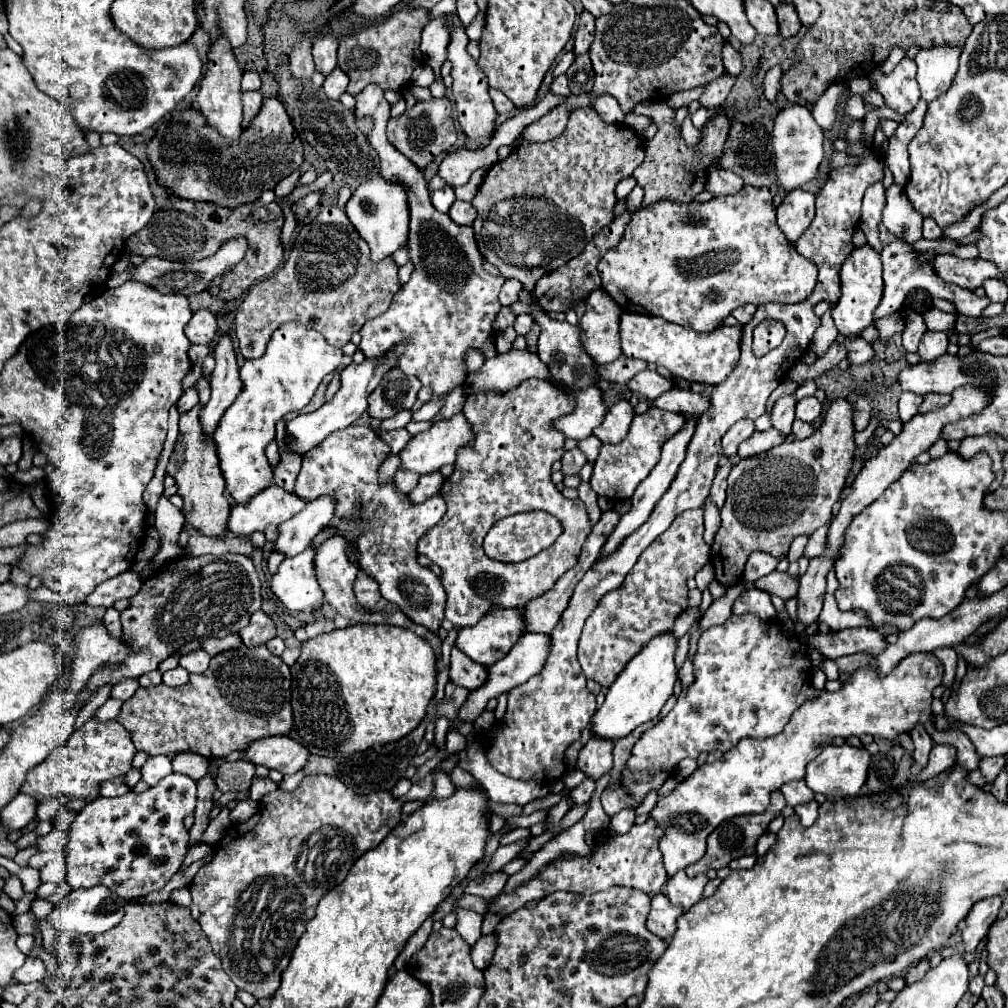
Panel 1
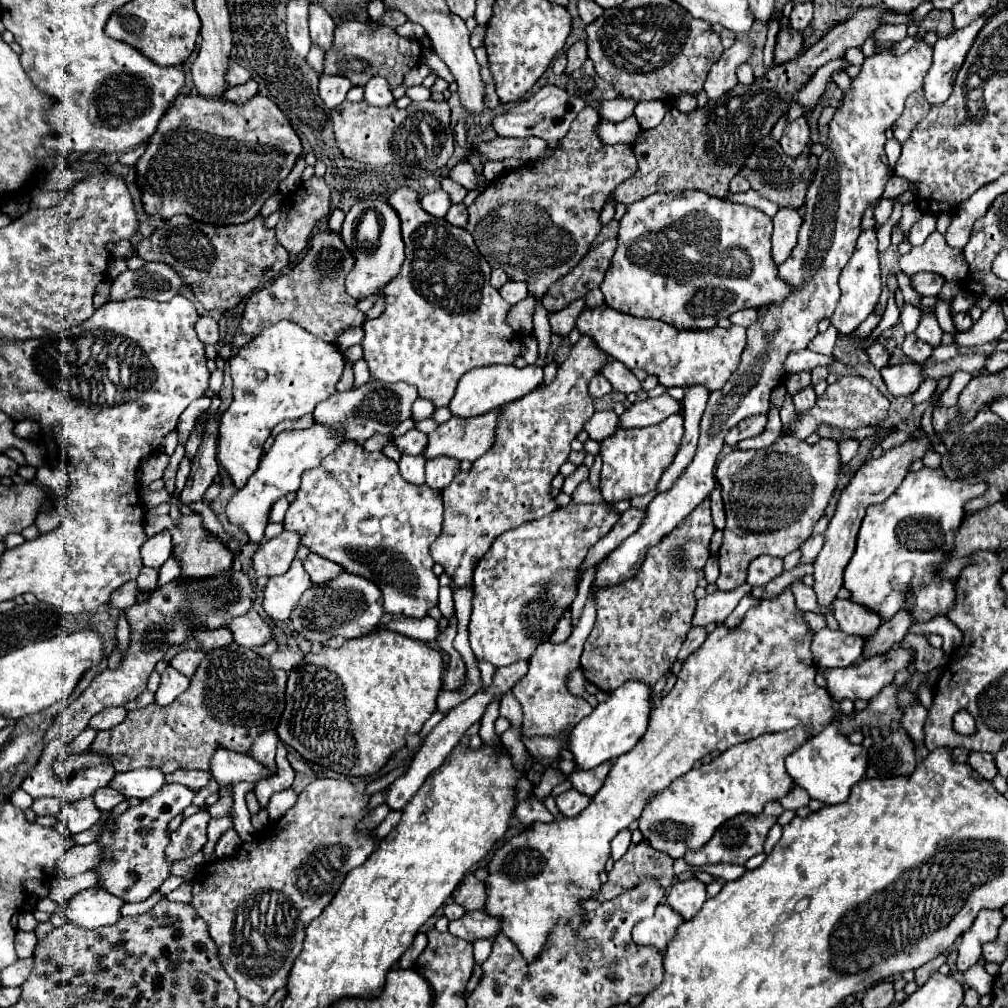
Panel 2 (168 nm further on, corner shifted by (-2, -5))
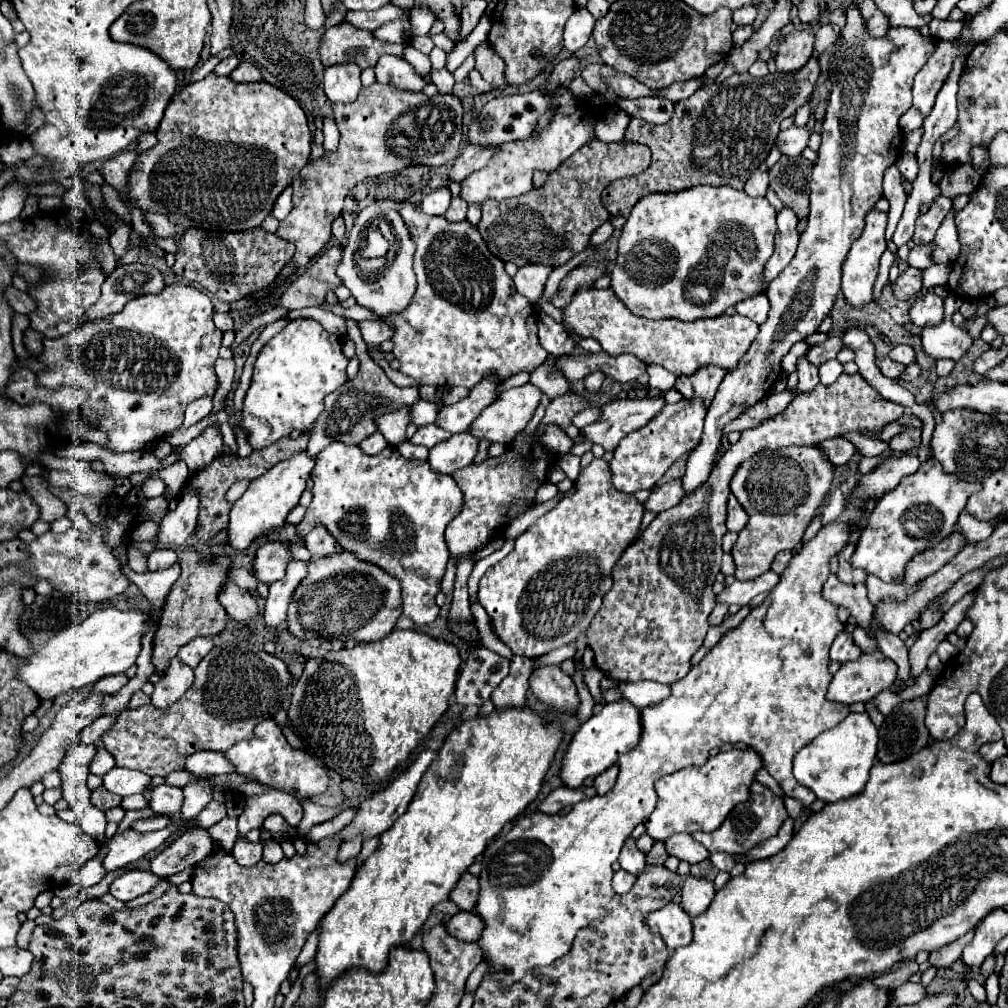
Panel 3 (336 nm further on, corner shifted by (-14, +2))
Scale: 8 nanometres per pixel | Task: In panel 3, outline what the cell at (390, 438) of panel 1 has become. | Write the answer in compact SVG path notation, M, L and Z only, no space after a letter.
M426 424L426 426L420 426L416 430L416 434L410 438L412 444L422 444L426 448L434 448L436 444L448 440L452 436L452 432L436 426L436 424Z

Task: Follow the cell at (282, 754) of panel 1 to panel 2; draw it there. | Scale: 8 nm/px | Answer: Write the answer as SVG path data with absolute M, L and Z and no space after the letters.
M218 749L212 755L210 773L220 785L220 789L228 785L236 785L240 781L258 783L260 779L268 777L268 769L262 767L258 761L254 761L252 757L244 753L234 753L226 749Z

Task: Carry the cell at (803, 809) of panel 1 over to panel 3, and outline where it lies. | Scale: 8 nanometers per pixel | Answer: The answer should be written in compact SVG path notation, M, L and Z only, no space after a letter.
M902 456L900 460L882 462L872 474L864 474L860 486L852 494L854 508L844 510L834 524L824 526L816 534L816 538L808 540L800 548L800 552L782 572L780 582L768 594L768 598L760 606L756 606L740 626L728 630L720 638L720 642L710 648L700 664L692 666L692 670L682 680L674 682L672 694L666 700L640 710L644 734L640 738L640 744L632 752L620 756L620 774L608 794L582 800L566 816L544 812L522 816L512 824L506 836L496 838L486 848L484 870L480 872L480 900L476 914L480 914L486 922L486 930L482 932L478 944L484 952L484 958L488 958L490 968L508 968L508 974L512 976L510 980L516 982L536 966L552 964L556 958L564 956L570 950L576 932L588 926L596 918L600 908L604 908L614 896L614 890L610 886L612 864L618 860L624 840L640 822L646 820L646 816L652 814L656 806L654 782L660 776L672 774L686 766L704 764L708 760L710 748L720 748L726 742L744 742L752 748L758 748L766 770L782 786L784 794L798 798L806 808L812 806L812 802L817 799L816 794L792 776L792 758L818 734L840 724L850 712L846 704L826 700L826 690L832 680L828 672L828 650L836 634L844 628L844 624L836 618L838 608L822 598L822 584L830 574L828 560L846 544L848 526L860 518L860 508L870 498L878 500L880 496L884 496L900 482L902 476L916 472L918 466L918 456Z

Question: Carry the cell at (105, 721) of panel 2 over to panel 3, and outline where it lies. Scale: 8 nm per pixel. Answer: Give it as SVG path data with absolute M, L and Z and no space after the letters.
M106 714L106 716L100 716L98 720L94 720L80 736L80 742L88 742L88 744L96 744L100 740L100 736L116 722L118 714Z

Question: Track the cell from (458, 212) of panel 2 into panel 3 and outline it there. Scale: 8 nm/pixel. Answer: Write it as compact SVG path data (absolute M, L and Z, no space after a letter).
M452 198L452 204L446 212L446 218L452 220L452 222L460 222L466 218L466 212L468 212L468 204L464 204L466 200L460 200L460 198Z

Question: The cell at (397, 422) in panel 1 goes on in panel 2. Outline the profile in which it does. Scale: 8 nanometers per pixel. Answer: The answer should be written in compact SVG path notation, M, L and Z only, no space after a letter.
M372 435L366 443L364 443L364 451L382 451L382 447L390 441L390 435Z

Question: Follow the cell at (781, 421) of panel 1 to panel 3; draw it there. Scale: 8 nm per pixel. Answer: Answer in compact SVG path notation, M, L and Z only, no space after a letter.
M834 336L834 338L828 338L824 344L814 346L814 348L808 352L806 358L808 358L814 366L819 367L822 362L835 359L836 354L840 352L840 348L842 348L842 338L840 338L840 336Z

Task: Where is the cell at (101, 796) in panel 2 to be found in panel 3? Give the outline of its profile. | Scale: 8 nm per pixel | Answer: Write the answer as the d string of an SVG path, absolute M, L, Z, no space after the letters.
M102 786L92 792L92 804L94 804L96 808L100 808L100 810L108 810L108 808L120 806L120 802L122 802L122 796L116 796L116 794L108 792L108 790L102 788Z

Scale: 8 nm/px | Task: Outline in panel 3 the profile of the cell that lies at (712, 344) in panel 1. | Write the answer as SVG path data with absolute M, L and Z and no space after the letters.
M610 288L580 290L564 308L564 326L582 338L598 340L604 352L612 356L634 354L638 360L646 364L658 364L674 376L692 376L702 366L710 364L724 370L734 370L759 332L758 324L740 314L722 314L720 318L700 318L694 322L682 322L674 318L648 320L634 316Z

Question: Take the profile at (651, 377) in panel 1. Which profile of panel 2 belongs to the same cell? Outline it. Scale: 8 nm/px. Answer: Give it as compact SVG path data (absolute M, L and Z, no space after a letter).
M608 361L608 365L604 365L600 373L610 381L614 391L620 391L620 393L640 391L640 381L634 377L632 371L628 371L628 367L624 367L618 361Z

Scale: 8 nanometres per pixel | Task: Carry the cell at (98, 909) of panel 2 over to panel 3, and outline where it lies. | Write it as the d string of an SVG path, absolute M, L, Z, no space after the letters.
M128 872L110 884L108 894L112 894L114 898L118 898L122 902L130 902L130 900L146 894L148 890L152 890L156 886L156 882L158 882L158 878L152 876L152 872Z

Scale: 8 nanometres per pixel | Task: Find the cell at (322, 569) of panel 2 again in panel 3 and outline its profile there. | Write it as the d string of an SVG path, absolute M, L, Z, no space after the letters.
M314 528L314 532L306 536L306 548L310 550L312 560L334 556L338 552L336 540L332 540L332 536L328 536L328 532L324 532L324 528Z

